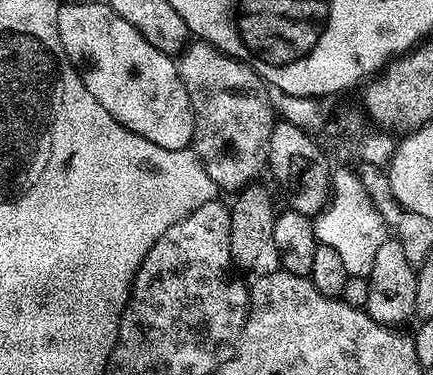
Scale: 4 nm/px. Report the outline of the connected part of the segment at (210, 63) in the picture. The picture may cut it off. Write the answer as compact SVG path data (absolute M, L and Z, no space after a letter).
M189 43L178 56L182 86L190 98L194 134L192 144L198 159L217 189L235 193L253 183L268 163L270 130L274 111L265 84L249 64L219 52L213 44Z

